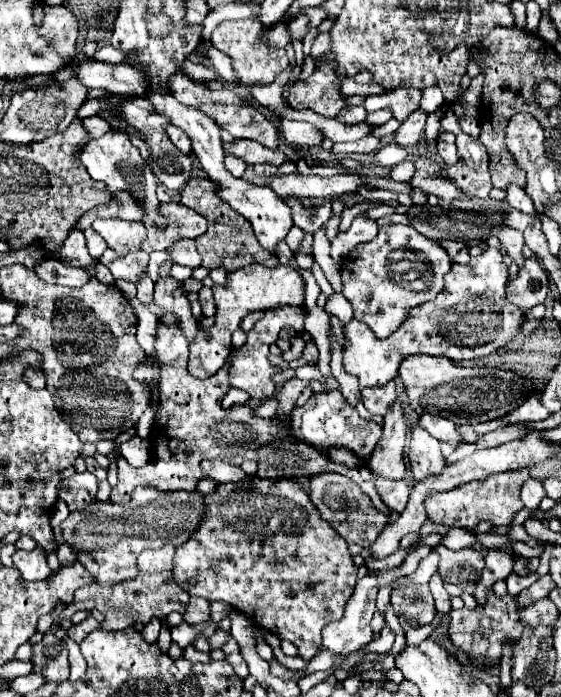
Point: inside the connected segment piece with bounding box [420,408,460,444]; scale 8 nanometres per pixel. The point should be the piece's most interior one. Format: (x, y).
(438, 426)

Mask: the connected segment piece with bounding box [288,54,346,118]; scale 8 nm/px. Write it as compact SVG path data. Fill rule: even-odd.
M322 54L318 68L308 80L298 80L288 92L288 104L294 110L314 110L316 114L334 118L346 104L342 102L340 82L334 74L334 56Z

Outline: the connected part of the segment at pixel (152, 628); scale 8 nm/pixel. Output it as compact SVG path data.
M152 618L152 620L144 626L141 632L143 638L148 640L148 642L152 642L152 640L156 642L160 633L160 626L162 626L162 624L160 624L160 620L158 620L158 618Z

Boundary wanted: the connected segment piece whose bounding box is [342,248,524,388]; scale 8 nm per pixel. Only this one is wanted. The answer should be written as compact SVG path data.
M488 248L466 266L452 264L452 270L446 274L446 288L436 296L436 300L414 308L406 318L406 324L386 340L374 338L366 324L352 318L344 324L348 340L348 348L342 352L344 370L360 380L360 388L368 388L384 386L398 376L398 364L410 354L446 356L454 362L464 362L496 352L514 338L524 318L524 312L506 300L506 278L508 268L502 264L500 252L496 248Z

